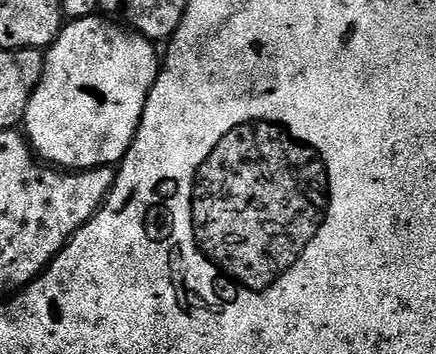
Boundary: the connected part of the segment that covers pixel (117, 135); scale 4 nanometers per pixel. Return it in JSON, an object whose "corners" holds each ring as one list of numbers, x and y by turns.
{"corners":[[93,16,68,22,60,31,60,35,52,41,44,54,44,71,36,90,30,96,30,104,26,104,26,112,22,123,23,133,28,139,28,145,32,147,37,159,43,160,49,166,55,166,61,170,93,170,99,166,115,167,134,144,134,136,140,127,140,121,146,108,146,100,156,83,156,77,160,75,161,59,156,58,156,50,153,39,144,38,131,28,125,28,119,21,109,20,104,16]]}

